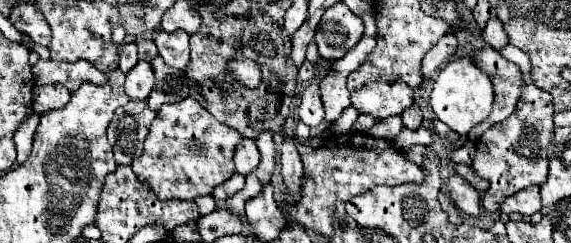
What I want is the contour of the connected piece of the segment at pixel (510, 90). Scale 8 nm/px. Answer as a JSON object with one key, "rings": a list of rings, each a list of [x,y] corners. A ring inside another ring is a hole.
{"rings":[[[484,46],[474,56],[474,62],[480,66],[480,70],[486,70],[486,74],[492,78],[494,106],[492,106],[490,116],[486,118],[486,124],[492,126],[512,114],[512,110],[520,98],[524,82],[522,82],[518,66],[514,66],[512,62],[502,58],[500,52],[496,52],[490,46]]]}

